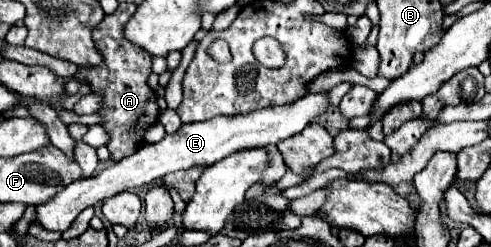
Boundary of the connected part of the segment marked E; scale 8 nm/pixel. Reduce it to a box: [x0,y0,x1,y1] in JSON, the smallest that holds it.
[37,93,329,231]

